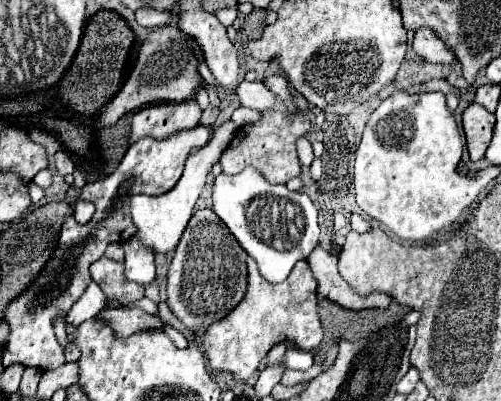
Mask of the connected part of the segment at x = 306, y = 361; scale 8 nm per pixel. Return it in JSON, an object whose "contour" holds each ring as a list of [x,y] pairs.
{"contour":[[[287,350],[285,352],[285,358],[283,358],[285,366],[291,368],[291,370],[309,370],[313,366],[313,354],[311,352],[303,352],[303,350]]]}

